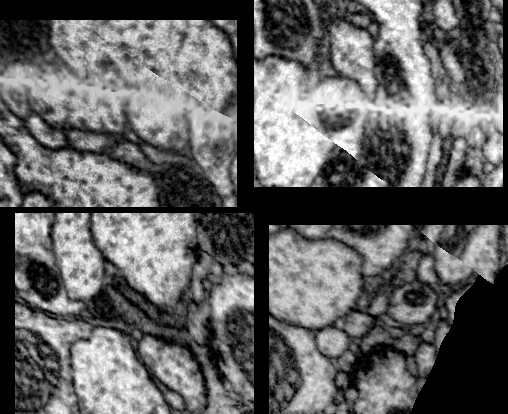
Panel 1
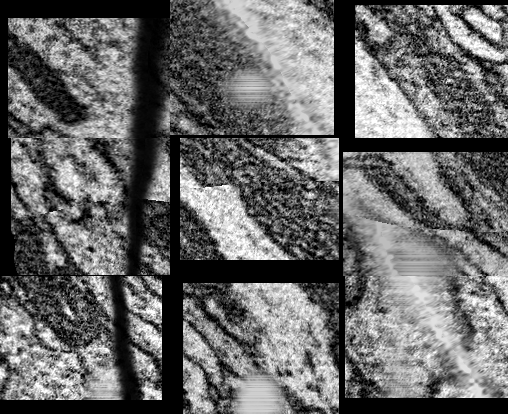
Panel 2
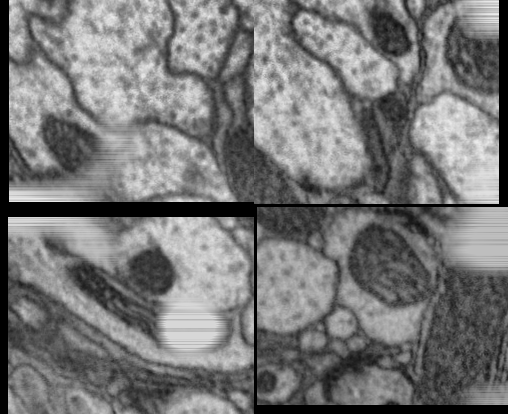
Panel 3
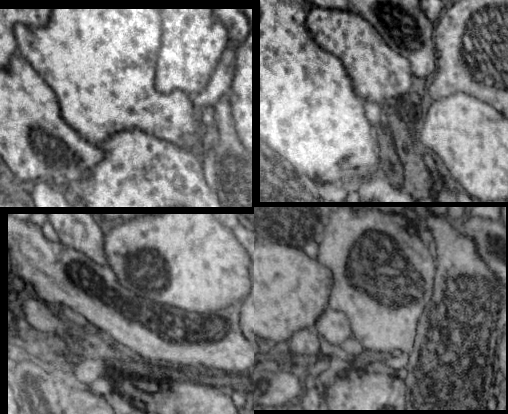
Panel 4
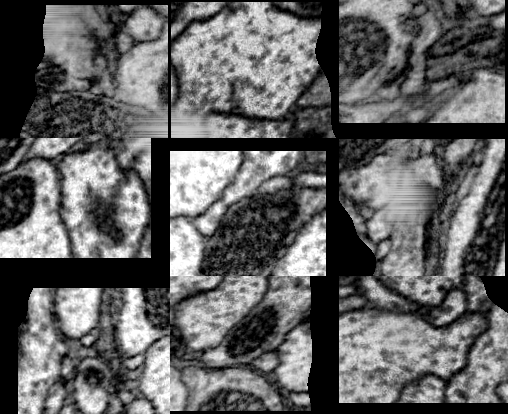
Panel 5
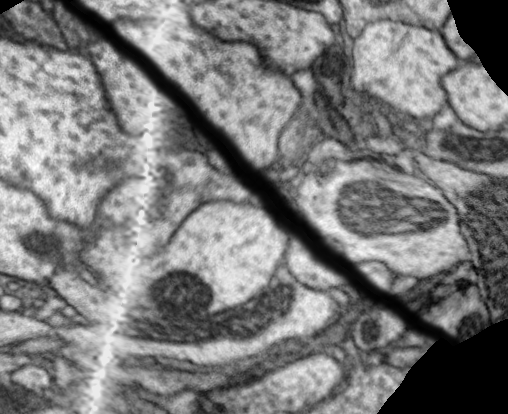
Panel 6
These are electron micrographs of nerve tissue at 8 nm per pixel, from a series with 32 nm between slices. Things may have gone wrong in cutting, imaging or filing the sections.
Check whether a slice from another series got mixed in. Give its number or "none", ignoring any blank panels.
2

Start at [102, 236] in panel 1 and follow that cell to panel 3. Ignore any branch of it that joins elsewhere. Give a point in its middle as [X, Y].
[290, 105]

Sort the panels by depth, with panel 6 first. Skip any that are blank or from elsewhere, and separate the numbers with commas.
6, 5, 4, 3, 1

